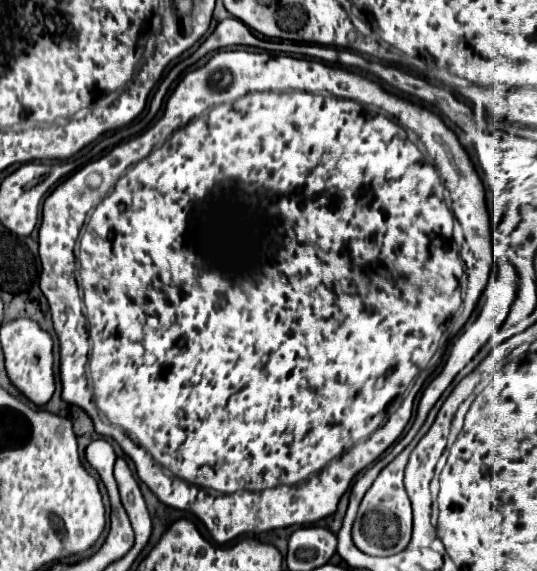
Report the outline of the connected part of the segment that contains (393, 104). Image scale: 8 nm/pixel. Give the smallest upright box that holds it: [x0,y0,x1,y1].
[38,50,494,544]

